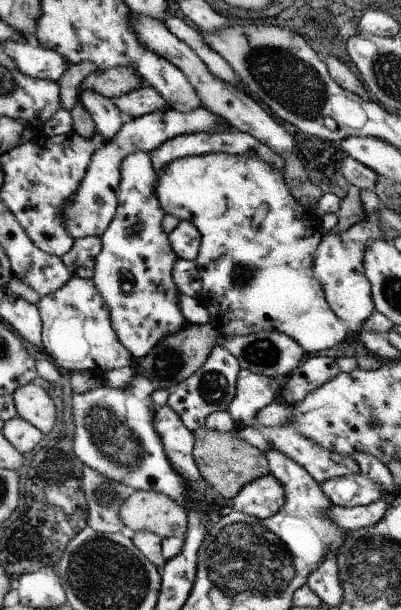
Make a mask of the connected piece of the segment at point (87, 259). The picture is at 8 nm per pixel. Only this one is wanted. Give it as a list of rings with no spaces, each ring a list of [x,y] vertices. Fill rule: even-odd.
[[[99,236],[75,238],[72,249],[65,253],[63,261],[72,276],[92,279],[95,257],[101,252],[102,242]]]

